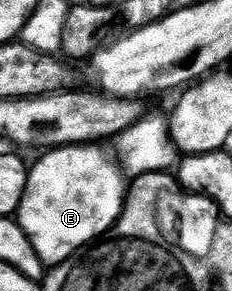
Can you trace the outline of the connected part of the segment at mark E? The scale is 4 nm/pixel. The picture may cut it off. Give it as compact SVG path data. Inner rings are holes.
M68 145L46 152L47 155L36 167L30 168L25 186L18 200L19 215L17 221L23 226L23 232L29 237L33 249L45 265L63 263L70 255L94 243L101 235L106 235L123 212L125 198L125 175L120 164L112 160L99 145Z

